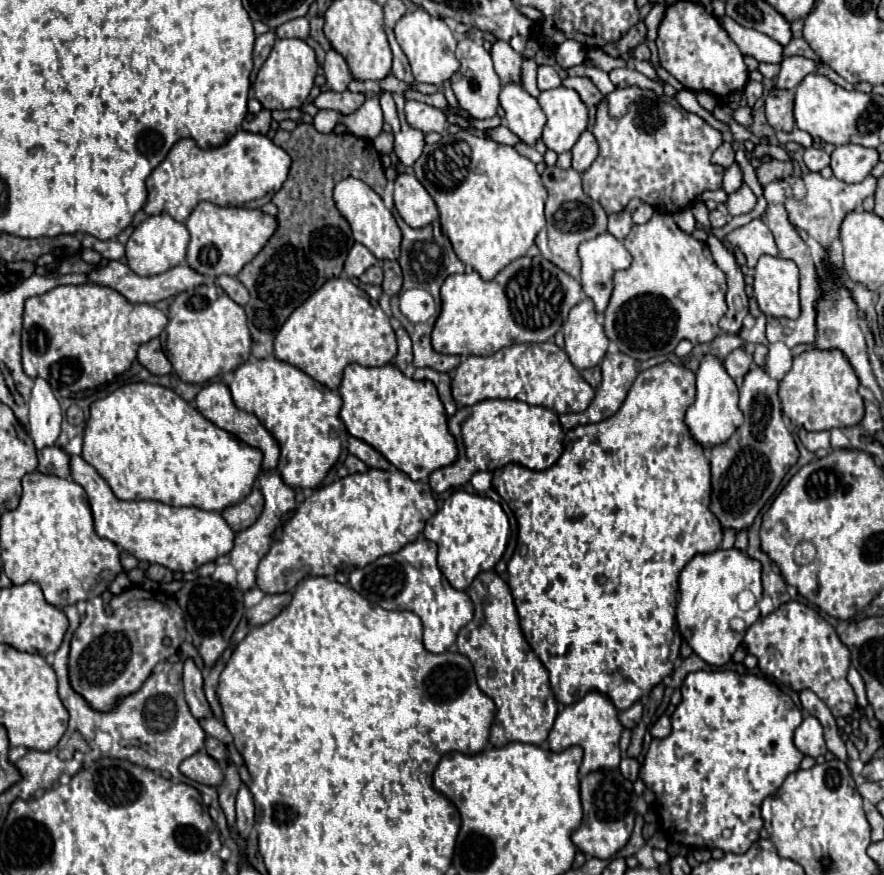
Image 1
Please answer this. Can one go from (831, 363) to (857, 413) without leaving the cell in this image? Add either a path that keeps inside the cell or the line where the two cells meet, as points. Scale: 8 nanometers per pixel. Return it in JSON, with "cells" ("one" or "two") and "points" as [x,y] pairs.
{"cells":"one","points":[[833,393]]}

